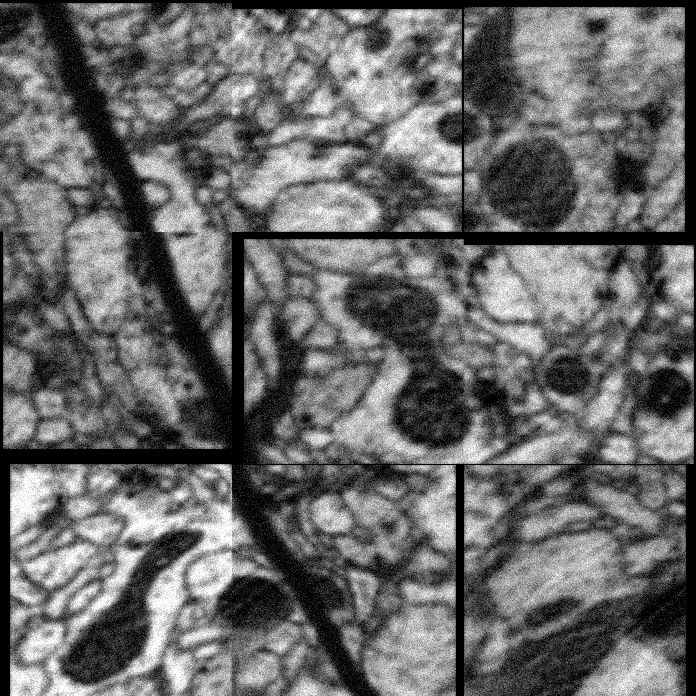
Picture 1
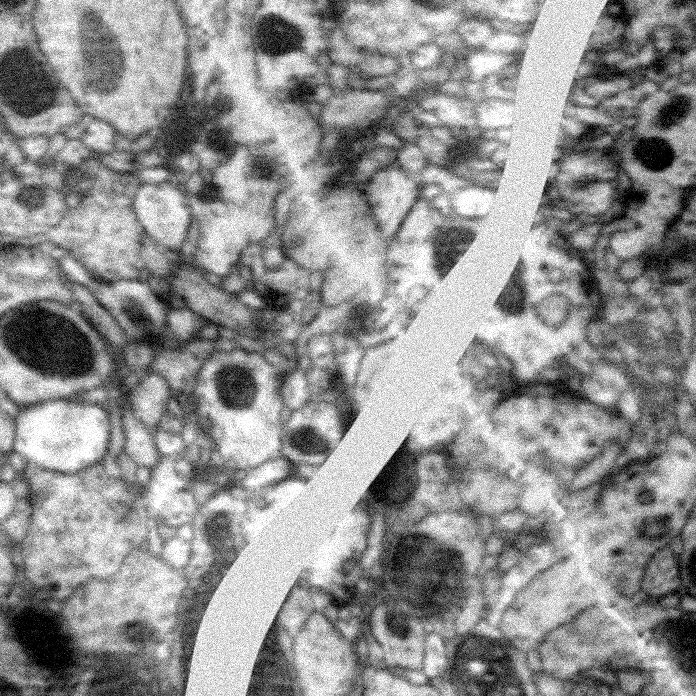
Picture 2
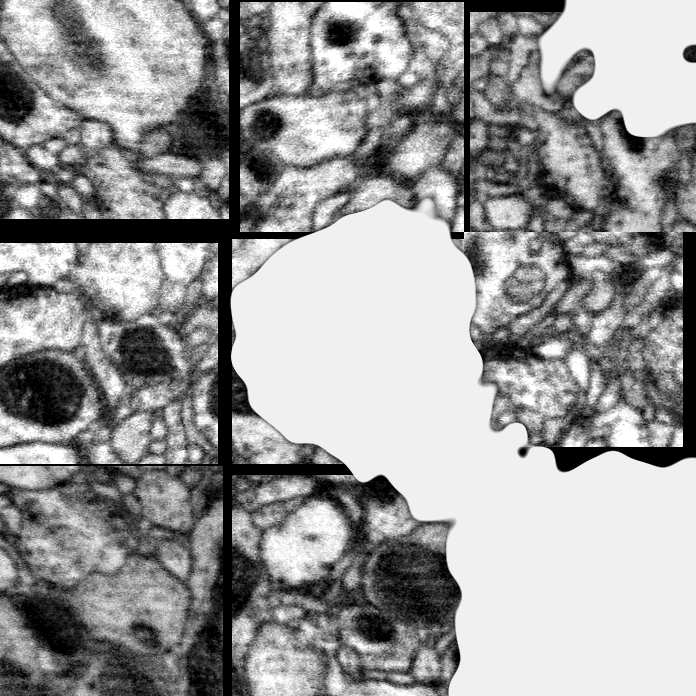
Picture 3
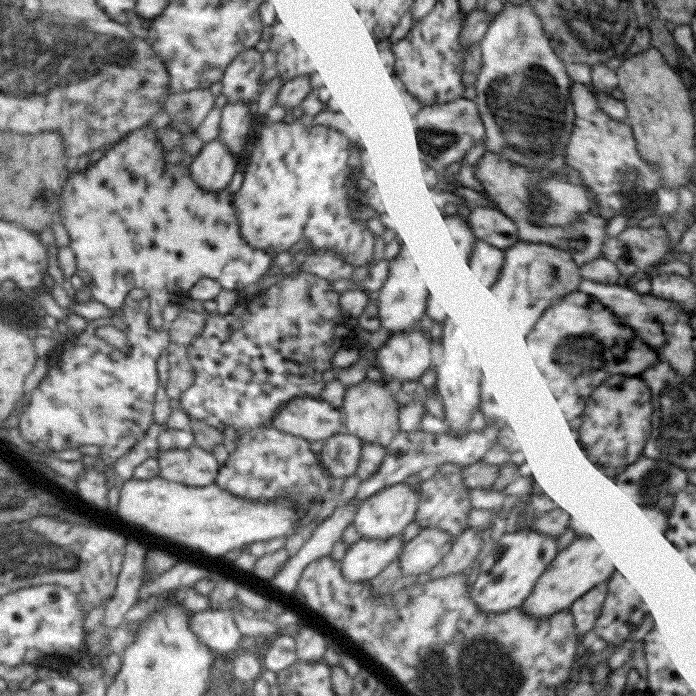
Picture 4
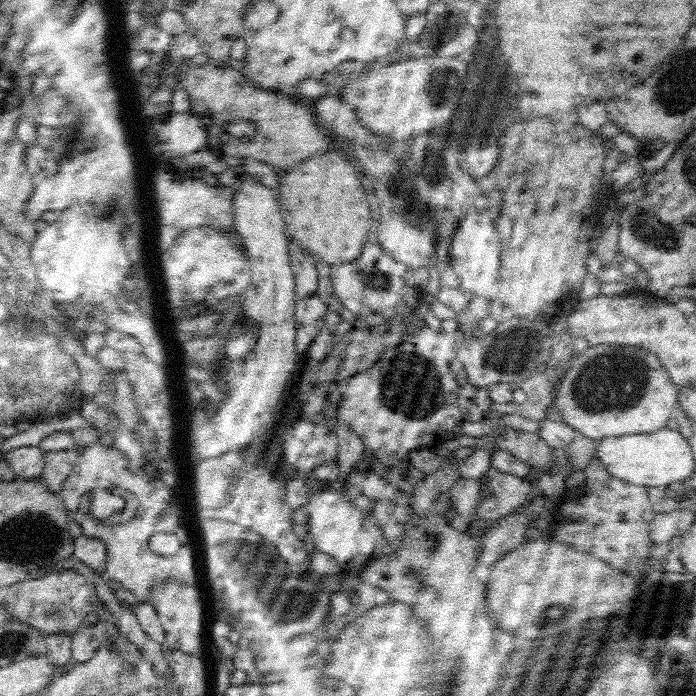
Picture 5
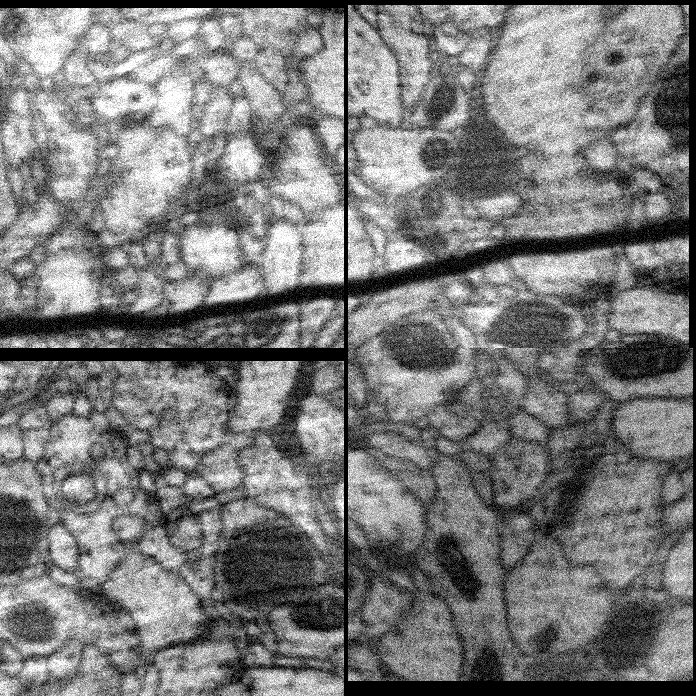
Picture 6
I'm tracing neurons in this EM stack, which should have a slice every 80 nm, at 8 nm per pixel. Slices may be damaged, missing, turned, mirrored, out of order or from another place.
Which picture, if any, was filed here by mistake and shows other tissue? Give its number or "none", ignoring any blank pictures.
4

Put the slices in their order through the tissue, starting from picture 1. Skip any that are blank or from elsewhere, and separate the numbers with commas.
1, 5, 6, 3, 2

